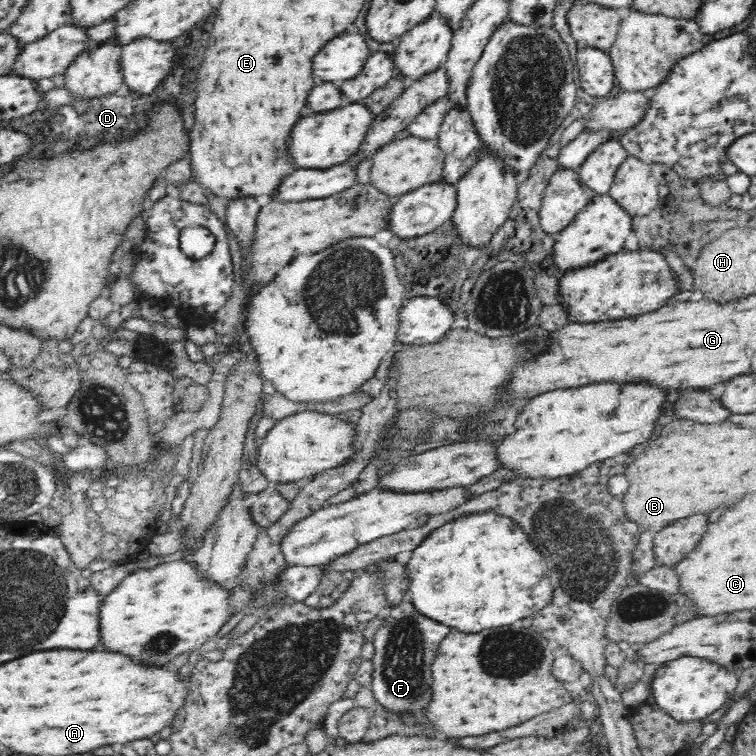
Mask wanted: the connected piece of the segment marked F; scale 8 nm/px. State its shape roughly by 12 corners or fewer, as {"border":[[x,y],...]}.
{"border":[[410,601],[372,640],[383,714],[425,716],[432,664],[452,632]]}

